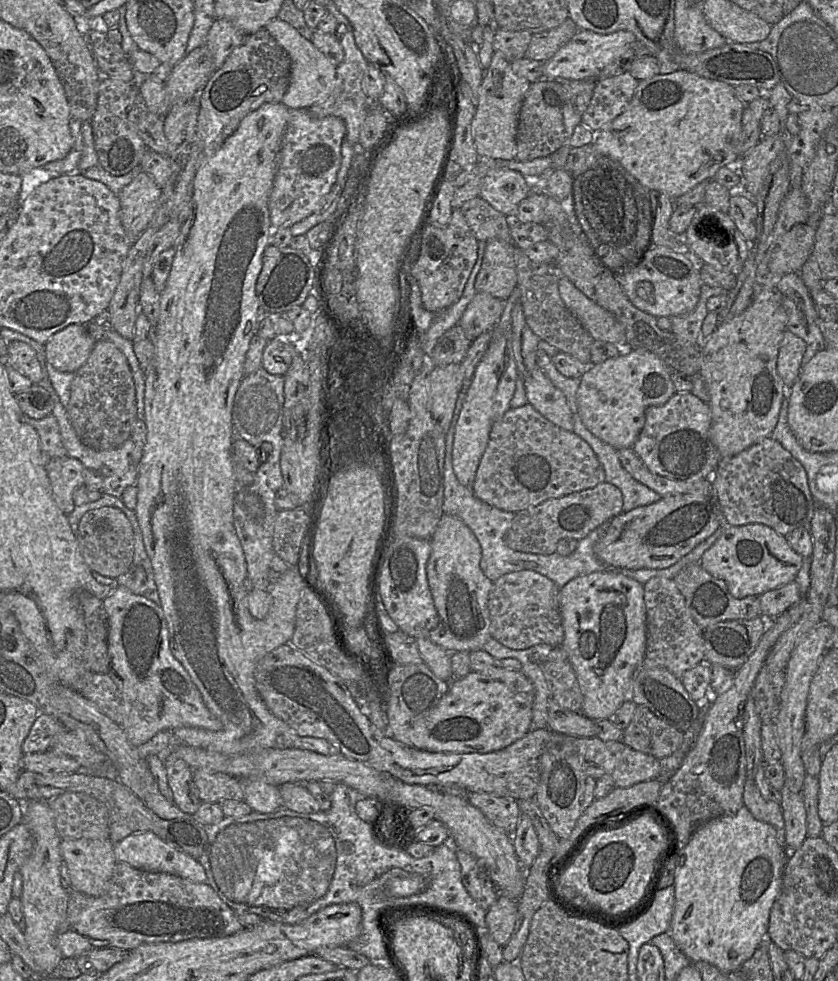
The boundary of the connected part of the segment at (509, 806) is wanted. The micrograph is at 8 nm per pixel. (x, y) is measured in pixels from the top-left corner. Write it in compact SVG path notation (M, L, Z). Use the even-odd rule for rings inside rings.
M469 792L467 800L496 827L512 836L521 815L518 802L486 792Z

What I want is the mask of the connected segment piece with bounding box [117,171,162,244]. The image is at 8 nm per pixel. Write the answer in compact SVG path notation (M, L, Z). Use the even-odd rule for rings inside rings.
M141 171L117 194L121 223L131 244L142 234L152 219L161 191L155 181Z

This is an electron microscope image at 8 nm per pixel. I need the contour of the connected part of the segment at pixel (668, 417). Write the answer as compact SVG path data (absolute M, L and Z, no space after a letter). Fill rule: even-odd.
M676 392L660 406L645 410L645 423L631 449L654 474L678 481L711 479L721 457L709 438L711 411L709 405L691 392Z

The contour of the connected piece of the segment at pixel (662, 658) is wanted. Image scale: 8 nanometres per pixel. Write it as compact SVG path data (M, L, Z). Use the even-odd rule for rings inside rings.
M654 577L643 585L643 589L647 639L642 665L646 668L665 668L681 680L685 671L700 663L706 663L703 630L692 618L685 599L673 579Z

